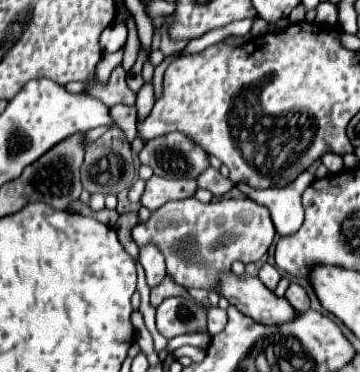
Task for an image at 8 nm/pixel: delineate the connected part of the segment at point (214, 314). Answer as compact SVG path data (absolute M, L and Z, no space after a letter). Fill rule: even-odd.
M211 306L209 308L209 332L217 334L217 332L221 332L225 328L225 324L227 324L225 310L221 310L219 306Z

